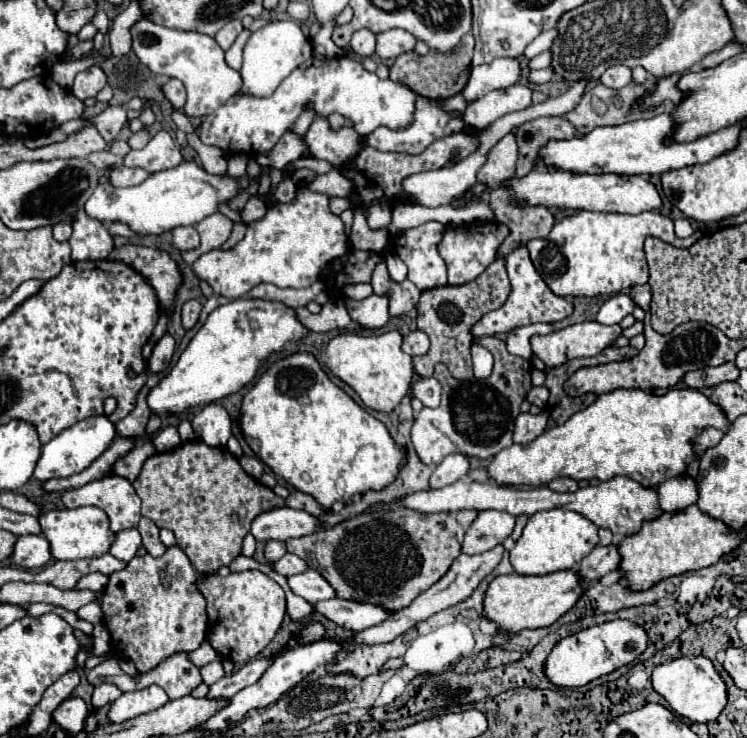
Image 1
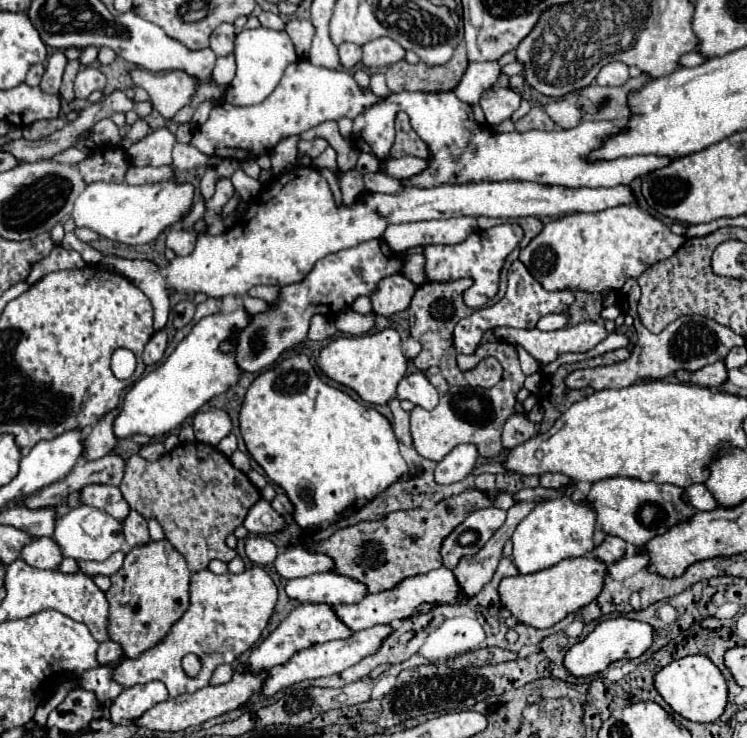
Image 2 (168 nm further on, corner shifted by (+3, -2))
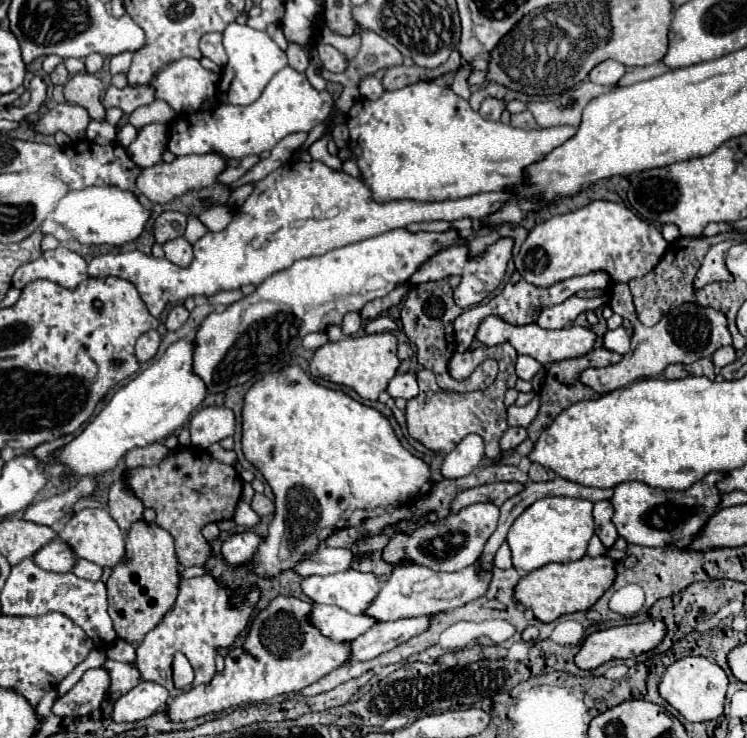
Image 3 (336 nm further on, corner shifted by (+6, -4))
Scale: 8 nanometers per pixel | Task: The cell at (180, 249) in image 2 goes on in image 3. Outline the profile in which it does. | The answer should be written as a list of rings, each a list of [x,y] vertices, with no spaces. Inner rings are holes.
[[[176,238],[164,244],[166,258],[176,266],[190,266],[192,262],[192,244],[188,244],[184,238]]]

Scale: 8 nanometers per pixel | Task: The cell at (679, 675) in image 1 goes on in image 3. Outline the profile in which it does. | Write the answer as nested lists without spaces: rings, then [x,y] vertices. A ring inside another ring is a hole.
[[[688,656],[668,666],[660,682],[660,696],[668,704],[672,704],[688,722],[708,722],[722,716],[726,688],[728,688],[728,676],[716,662],[710,662],[704,656],[698,658]]]

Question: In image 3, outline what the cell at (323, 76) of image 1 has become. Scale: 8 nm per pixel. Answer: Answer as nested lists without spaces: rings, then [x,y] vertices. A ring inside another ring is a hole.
[[[286,66],[264,88],[262,96],[248,106],[220,104],[208,110],[198,110],[186,118],[176,118],[170,124],[168,150],[174,156],[220,152],[228,158],[244,158],[272,150],[284,136],[294,132],[310,132],[314,126],[328,120],[334,108],[334,98],[324,90],[316,92],[304,74]]]

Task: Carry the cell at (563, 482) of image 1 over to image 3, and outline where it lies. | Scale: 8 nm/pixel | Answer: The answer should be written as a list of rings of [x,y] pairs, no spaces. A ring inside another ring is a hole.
[[[532,464],[530,470],[528,470],[528,476],[530,476],[532,482],[546,482],[546,480],[554,480],[556,478],[556,474],[552,470],[548,470],[548,468],[540,466],[540,464]]]

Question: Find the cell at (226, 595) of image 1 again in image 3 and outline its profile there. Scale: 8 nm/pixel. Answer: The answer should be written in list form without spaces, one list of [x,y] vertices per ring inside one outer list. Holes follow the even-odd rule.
[[[206,574],[206,576],[200,576],[200,578],[182,580],[182,582],[180,582],[180,592],[178,592],[178,598],[176,598],[172,610],[170,610],[170,612],[158,622],[158,626],[156,626],[154,630],[150,630],[150,632],[144,636],[144,640],[136,646],[136,654],[138,654],[138,656],[136,656],[136,666],[138,666],[140,674],[142,674],[142,678],[144,678],[144,680],[150,680],[150,682],[156,682],[156,684],[162,684],[164,688],[168,688],[170,696],[178,696],[180,692],[190,690],[190,688],[194,688],[194,686],[198,686],[198,684],[202,684],[202,682],[208,684],[208,680],[212,680],[212,676],[216,674],[214,656],[216,656],[216,652],[218,652],[218,646],[220,646],[220,648],[232,646],[232,642],[236,640],[236,636],[238,636],[242,630],[246,630],[248,620],[250,620],[250,612],[252,612],[254,604],[256,604],[258,598],[260,598],[260,592],[254,588],[254,590],[244,598],[244,602],[240,602],[240,604],[230,604],[230,602],[228,602],[230,594],[232,594],[230,590],[218,588],[218,586],[216,586],[216,580],[214,580],[212,576],[208,576],[208,574]],[[176,652],[182,652],[182,654],[188,658],[188,662],[192,664],[192,668],[194,668],[194,682],[190,684],[190,688],[182,688],[182,690],[174,688],[174,682],[172,682],[172,658],[174,658]]]

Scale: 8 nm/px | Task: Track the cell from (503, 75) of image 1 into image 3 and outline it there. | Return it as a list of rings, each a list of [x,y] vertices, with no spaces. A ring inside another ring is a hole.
[[[464,64],[460,70],[458,70],[458,74],[456,74],[456,78],[454,78],[454,82],[452,82],[452,90],[458,94],[458,96],[464,96],[466,100],[470,98],[470,86],[468,86],[468,76],[470,76],[470,66],[468,64]]]

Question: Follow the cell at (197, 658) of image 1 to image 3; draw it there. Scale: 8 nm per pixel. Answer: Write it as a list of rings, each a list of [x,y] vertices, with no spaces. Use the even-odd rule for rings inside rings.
[[[176,652],[176,656],[174,656],[174,684],[176,684],[176,688],[188,686],[188,684],[192,684],[192,680],[194,680],[192,666],[188,664],[184,654]]]

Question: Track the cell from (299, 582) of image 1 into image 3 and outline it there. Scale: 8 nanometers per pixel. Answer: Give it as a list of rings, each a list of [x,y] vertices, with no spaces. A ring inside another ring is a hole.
[[[344,570],[328,576],[308,576],[302,582],[302,592],[316,604],[332,604],[350,614],[364,614],[382,582],[370,572]]]

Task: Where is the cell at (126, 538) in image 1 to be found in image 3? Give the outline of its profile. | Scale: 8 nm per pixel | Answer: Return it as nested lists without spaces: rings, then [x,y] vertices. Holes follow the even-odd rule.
[[[84,558],[76,560],[76,566],[74,566],[74,570],[72,570],[72,572],[74,572],[78,578],[92,580],[92,582],[96,582],[96,580],[102,576],[102,568],[100,568],[98,564],[94,564],[94,562],[84,560]]]

